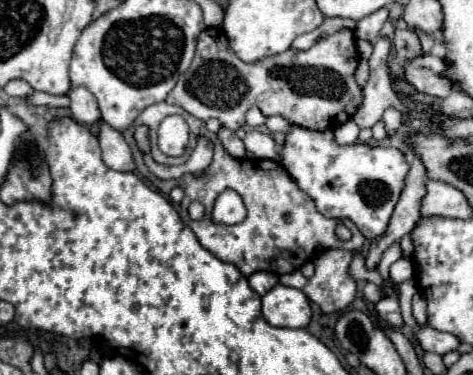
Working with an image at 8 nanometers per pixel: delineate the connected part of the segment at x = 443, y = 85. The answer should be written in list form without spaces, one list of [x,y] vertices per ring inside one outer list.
[[[437,42],[429,53],[407,60],[405,62],[405,82],[411,84],[421,94],[447,96],[453,84],[447,78],[441,78],[441,72],[445,70],[446,53],[445,46]]]

